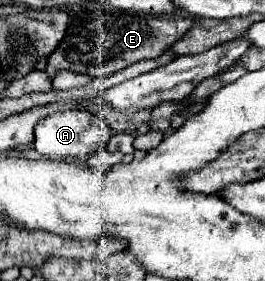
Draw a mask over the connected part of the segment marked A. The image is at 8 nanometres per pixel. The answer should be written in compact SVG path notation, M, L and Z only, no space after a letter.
M64 110L64 112L54 112L46 118L42 118L38 124L36 124L36 152L48 160L62 160L62 158L80 158L80 156L88 156L88 154L94 154L98 152L106 142L108 138L112 136L110 134L110 128L108 124L92 114L92 112L86 112L86 110Z

